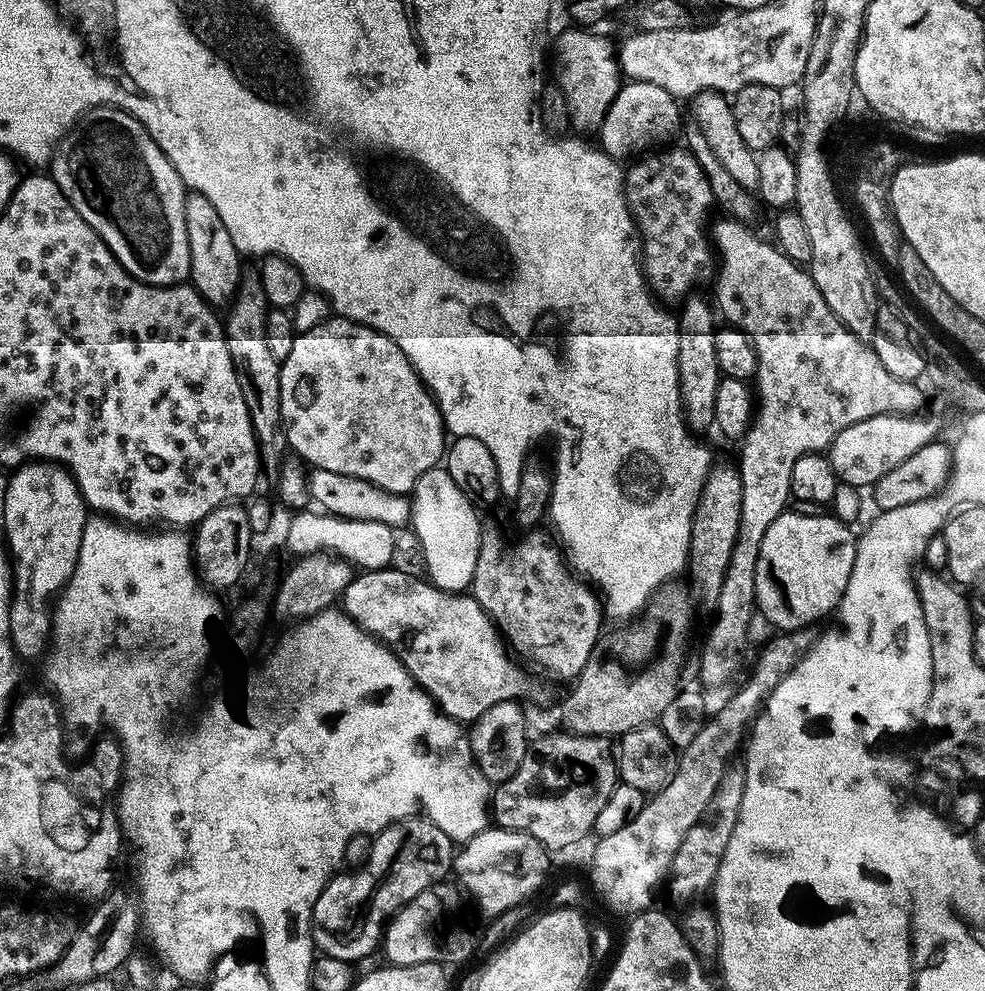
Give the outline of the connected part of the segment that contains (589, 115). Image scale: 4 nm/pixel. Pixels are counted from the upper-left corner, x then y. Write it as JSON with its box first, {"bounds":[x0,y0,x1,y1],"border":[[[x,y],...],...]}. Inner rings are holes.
{"bounds":[554,30,622,129],"border":[[[576,30],[580,32],[564,32],[560,36],[560,41],[555,41],[554,52],[556,48],[556,64],[560,67],[560,83],[564,95],[571,106],[571,119],[576,122],[580,128],[599,129],[612,109],[612,103],[616,95],[620,93],[622,83],[622,73],[620,70],[620,61],[618,59],[617,49],[604,36],[591,36],[591,31]]]}

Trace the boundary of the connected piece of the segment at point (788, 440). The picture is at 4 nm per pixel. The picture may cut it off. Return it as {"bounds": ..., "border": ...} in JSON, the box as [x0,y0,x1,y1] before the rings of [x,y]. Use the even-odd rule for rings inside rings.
{"bounds":[700,218,924,688],"border":[[[725,218],[726,220],[713,219],[710,224],[710,239],[714,245],[715,255],[718,257],[718,267],[714,272],[714,281],[716,280],[716,300],[715,307],[719,315],[724,316],[729,325],[734,328],[740,328],[752,339],[752,345],[756,351],[756,375],[754,377],[754,415],[752,423],[748,426],[748,432],[745,434],[740,448],[740,464],[738,471],[740,481],[742,482],[742,510],[740,511],[740,525],[738,526],[738,542],[734,546],[734,554],[730,554],[730,566],[726,566],[726,578],[722,578],[722,590],[718,594],[718,602],[714,609],[716,617],[712,620],[712,625],[708,628],[708,641],[704,644],[704,649],[700,652],[700,680],[708,688],[720,688],[723,684],[728,684],[732,680],[732,675],[740,668],[740,659],[744,656],[744,647],[748,644],[748,631],[752,628],[752,615],[757,615],[756,606],[756,571],[758,570],[758,550],[762,546],[762,538],[766,538],[766,530],[770,530],[770,522],[778,518],[790,504],[792,491],[790,490],[790,470],[794,470],[794,462],[802,458],[808,452],[823,453],[834,442],[834,438],[846,426],[854,426],[854,422],[862,422],[871,416],[881,416],[882,414],[916,414],[921,411],[924,404],[924,396],[920,393],[920,388],[911,379],[898,376],[889,368],[883,368],[879,360],[876,359],[875,352],[861,337],[856,336],[848,329],[848,325],[843,324],[841,320],[826,306],[826,298],[818,290],[814,282],[811,271],[805,270],[799,263],[796,263],[788,256],[784,255],[775,243],[763,240],[760,236],[755,236],[751,232],[749,225],[741,220]]]}

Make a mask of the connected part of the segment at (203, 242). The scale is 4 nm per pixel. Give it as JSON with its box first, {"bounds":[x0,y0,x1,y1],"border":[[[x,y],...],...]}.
{"bounds":[185,192,242,306],"border":[[[197,192],[185,195],[186,238],[190,246],[190,283],[199,292],[201,298],[213,306],[231,305],[237,288],[242,283],[240,260],[242,253],[234,246],[234,238],[226,231],[214,202]]]}

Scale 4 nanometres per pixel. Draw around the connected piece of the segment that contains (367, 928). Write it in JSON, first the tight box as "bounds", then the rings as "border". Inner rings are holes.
{"bounds":[312,817,455,964],"border":[[[424,817],[401,820],[377,833],[367,862],[357,870],[337,873],[319,895],[312,912],[315,949],[349,964],[370,955],[383,939],[385,923],[422,890],[441,883],[453,871],[455,853],[453,841]]]}

